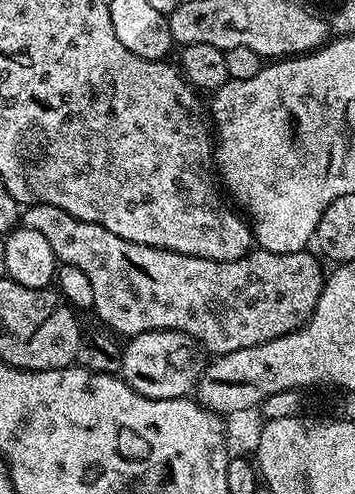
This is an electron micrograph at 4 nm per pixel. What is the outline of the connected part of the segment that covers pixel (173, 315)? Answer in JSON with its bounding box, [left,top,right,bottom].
[20,205,323,354]

